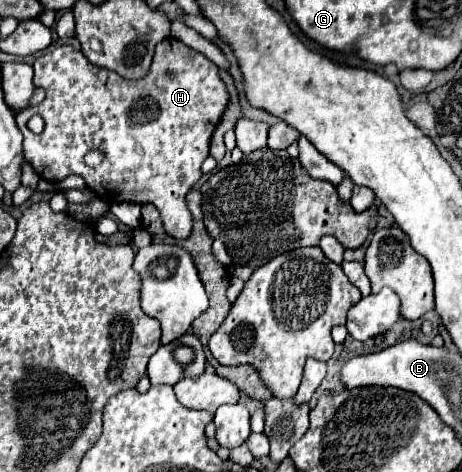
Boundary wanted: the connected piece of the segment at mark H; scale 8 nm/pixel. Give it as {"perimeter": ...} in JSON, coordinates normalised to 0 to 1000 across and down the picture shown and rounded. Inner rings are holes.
{"perimeter":[[[357,83],[331,117],[331,138],[310,167],[279,172],[249,150],[210,142],[154,95],[119,100],[76,129],[76,184],[97,189],[102,206],[37,244],[37,269],[50,282],[54,337],[84,375],[128,388],[149,371],[180,375],[184,392],[232,434],[245,430],[331,430],[348,451],[357,489],[379,506],[405,506],[418,485],[418,456],[405,443],[400,413],[435,379],[435,345],[452,328],[457,286],[491,227],[496,201],[474,163],[474,146],[439,112],[426,112],[383,83]],[[71,244],[97,252],[89,286],[63,278],[58,256]]]}

